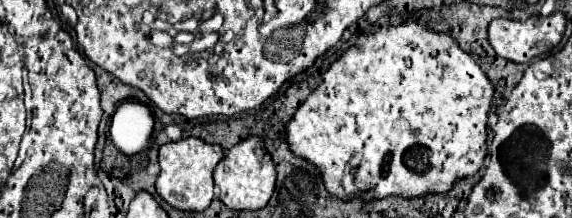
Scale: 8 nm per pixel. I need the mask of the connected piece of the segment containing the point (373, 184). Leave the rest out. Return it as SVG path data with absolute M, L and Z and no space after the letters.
M403 22L403 24L387 24L387 26L381 26L377 32L373 33L360 33L357 36L357 42L355 46L351 46L341 58L337 58L325 72L323 72L323 80L321 84L307 96L307 100L295 110L293 118L285 124L285 142L289 144L289 150L297 156L297 158L303 158L307 160L309 164L313 164L319 172L319 176L323 178L323 184L327 188L327 192L331 196L335 196L337 200L343 198L343 188L341 188L341 176L343 176L343 170L347 166L347 160L349 156L353 156L355 148L359 152L365 150L363 154L363 160L361 164L353 170L353 180L355 180L355 186L357 186L357 192L363 200L371 202L371 200L383 200L387 196L401 196L405 200L413 200L413 198L423 198L427 194L447 194L453 184L457 180L463 180L463 178L471 178L479 172L481 164L483 164L483 158L487 154L487 146L485 146L485 140L487 140L487 132L485 132L485 126L487 126L487 114L489 114L489 108L491 108L491 98L493 98L493 84L489 82L487 74L479 68L479 64L465 52L459 48L457 40L453 40L453 36L449 34L439 34L439 32L433 32L433 30L427 30L415 22Z

